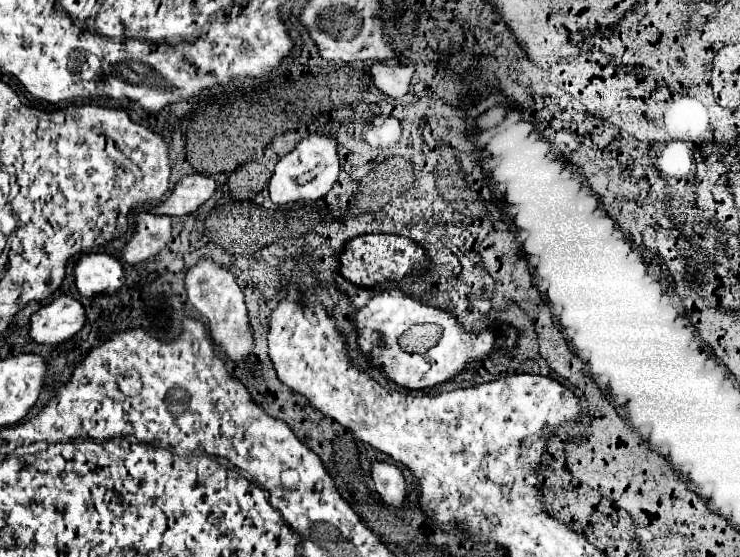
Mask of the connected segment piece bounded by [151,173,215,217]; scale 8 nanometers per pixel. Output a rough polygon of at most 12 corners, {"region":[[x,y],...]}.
{"region":[[201,173],[183,177],[173,193],[151,211],[189,215],[215,193]]}

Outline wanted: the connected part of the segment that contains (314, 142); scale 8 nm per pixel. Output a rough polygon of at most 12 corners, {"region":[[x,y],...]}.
{"region":[[309,133],[275,167],[275,205],[315,201],[339,175],[337,139]]}

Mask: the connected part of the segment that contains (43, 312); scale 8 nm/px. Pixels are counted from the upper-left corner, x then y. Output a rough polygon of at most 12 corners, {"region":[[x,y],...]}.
{"region":[[61,295],[31,315],[29,335],[57,345],[85,325],[85,309]]}

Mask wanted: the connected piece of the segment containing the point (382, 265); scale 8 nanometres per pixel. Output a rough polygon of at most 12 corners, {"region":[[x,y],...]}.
{"region":[[401,235],[343,245],[339,275],[359,287],[397,281],[429,265]]}

